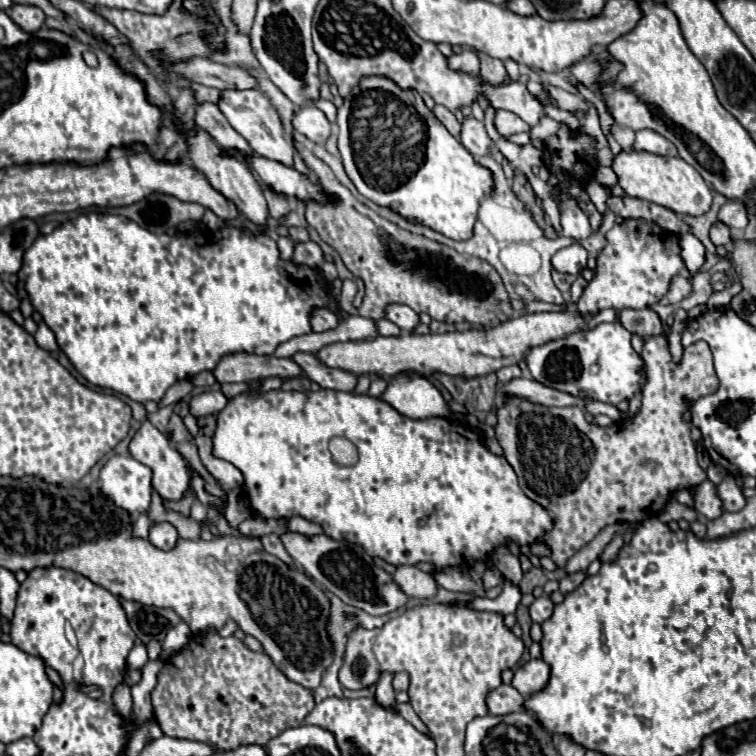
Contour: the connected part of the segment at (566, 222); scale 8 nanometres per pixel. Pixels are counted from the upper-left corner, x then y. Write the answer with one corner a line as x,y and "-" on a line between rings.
564,201
564,205
558,203
558,209
560,209
562,235
572,239
586,239
592,233
588,215
580,209
580,205
576,205
576,201

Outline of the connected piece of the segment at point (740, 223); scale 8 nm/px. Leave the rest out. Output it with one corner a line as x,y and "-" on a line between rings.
740,201
726,203
726,205
720,209
718,219
720,219
722,223
726,223
728,227
746,229
746,225
748,225
748,211
746,211
746,205
740,203

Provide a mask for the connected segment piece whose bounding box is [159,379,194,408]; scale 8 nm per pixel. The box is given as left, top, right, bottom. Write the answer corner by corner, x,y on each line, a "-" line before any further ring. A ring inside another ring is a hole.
183,379
172,385
159,402
159,408
175,404
187,396
194,388
190,380
-
189,383
189,384
186,384

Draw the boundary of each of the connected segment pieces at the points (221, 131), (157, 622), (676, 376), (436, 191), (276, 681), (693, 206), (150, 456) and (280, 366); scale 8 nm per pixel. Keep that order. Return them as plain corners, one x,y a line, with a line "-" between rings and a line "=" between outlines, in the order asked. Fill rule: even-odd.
210,101
196,103
194,121
196,121
196,127
206,131
222,149
238,149
242,155
252,153
246,139
230,127
226,117
218,111
218,107
214,103
210,103
=
120,599
120,603
126,609
130,627
134,629
138,639
144,643
148,643
154,637
162,639
168,633
168,629
172,629
182,621
174,609
148,607
148,605
142,605
136,601
124,601
124,599
=
658,335
644,343
642,359
648,373
648,381
642,389
642,407
632,419
618,421
610,427
588,423
580,407
532,405
532,401
524,401
522,397
506,397
498,407
498,425
494,429
506,461
516,471
522,491
546,507
556,519
554,531
546,533
540,541
550,545
552,559
558,567
564,567
566,561
586,543
590,543
606,525
612,525
618,519
640,523
648,517
658,517
678,489
696,487
706,479
706,473
696,461
696,445
690,437
690,407
700,397
706,397
718,389
718,377
712,367
712,353
708,345
698,341
686,347
682,363
676,365
670,359
666,337
=
364,77
352,91
350,111
350,139
354,161
368,187
358,187
362,195
382,207
390,207
410,221
418,221
450,239
470,239
478,217
480,201
492,195
494,177
492,171
474,161
464,145
436,121
436,115
424,105
420,93
414,89
400,89
388,77
=
208,629
192,633
186,647
172,655
158,673
158,685
152,691
154,717
168,737
202,741
218,751
230,751
240,745
266,745
272,737
290,727
304,723
304,717
314,707
314,697
308,689
286,679
286,675
272,663
266,653
250,651
238,637
220,637
218,631
=
620,151
612,161
612,169
618,177
618,185
624,189
626,195
652,201
680,215
702,215
712,205
710,187
704,183
702,175
682,157
662,157
644,151
=
148,421
142,423
142,427
134,433
134,437
128,445
128,451
136,461
140,461
152,469
152,487
160,493
162,499
178,501
178,499
182,499
184,491
190,489
188,461
170,445
168,437
164,437
152,423
148,423
=
248,353
226,355
214,369
214,377
218,379
218,383
242,383
242,381
258,381
266,377
294,379
300,375
302,369
292,359
278,359
274,355
260,357

